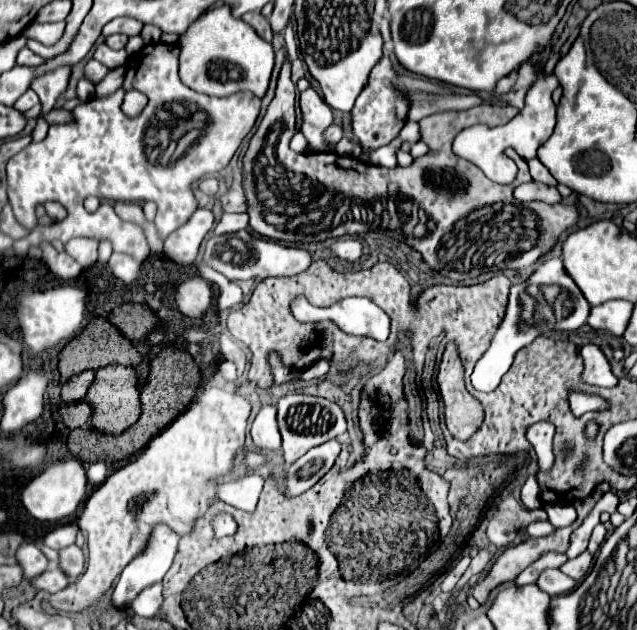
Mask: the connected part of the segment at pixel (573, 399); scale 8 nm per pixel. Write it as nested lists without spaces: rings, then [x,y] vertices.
[[[571,392],[569,394],[569,402],[571,402],[571,410],[575,416],[581,416],[589,410],[603,410],[607,408],[607,402],[599,396],[593,394],[581,394],[581,392]]]

